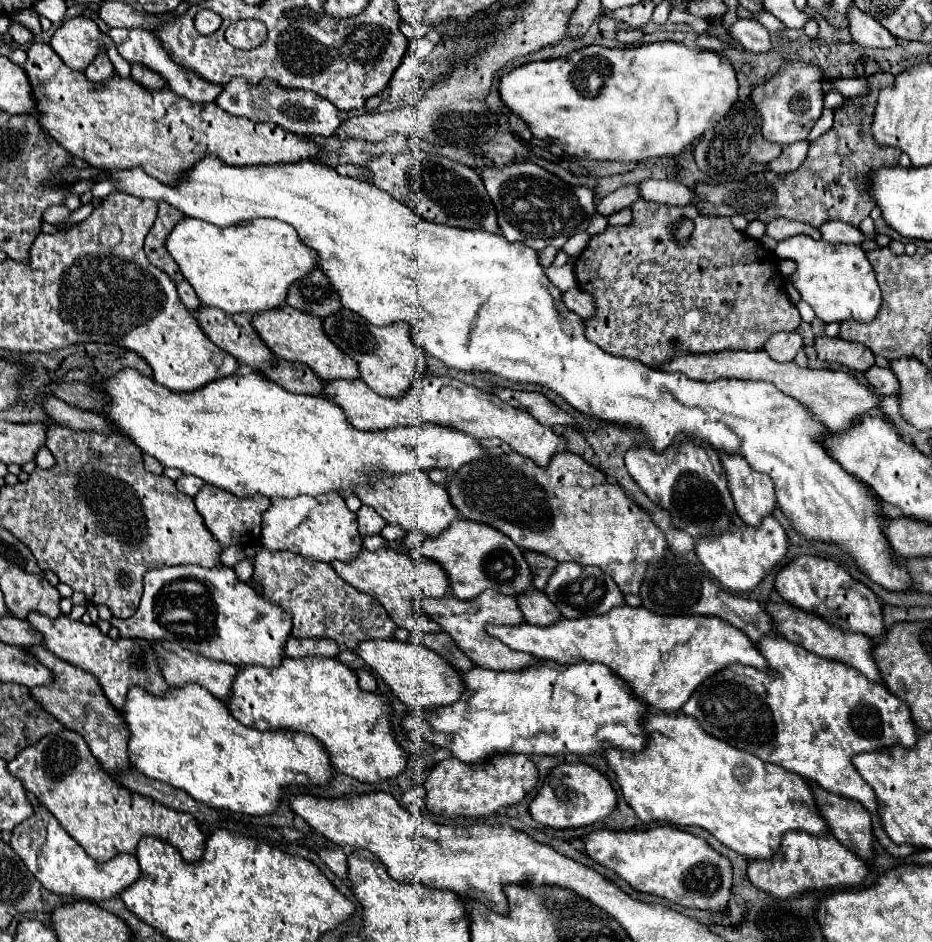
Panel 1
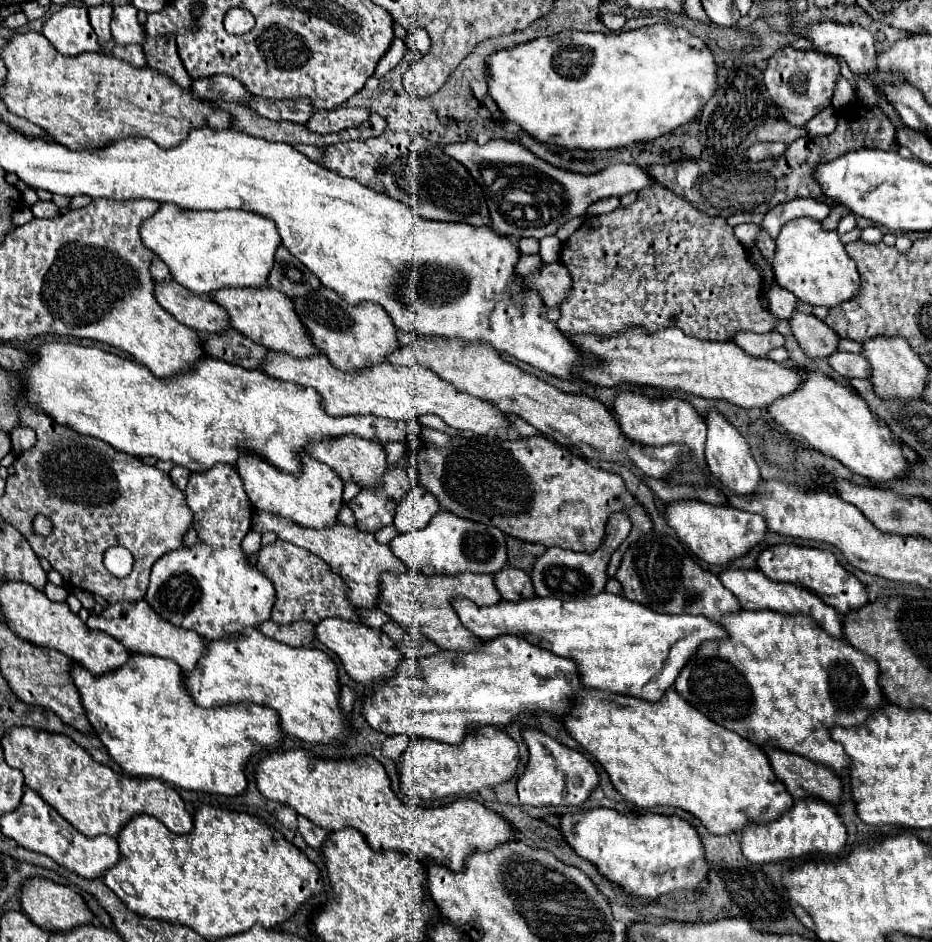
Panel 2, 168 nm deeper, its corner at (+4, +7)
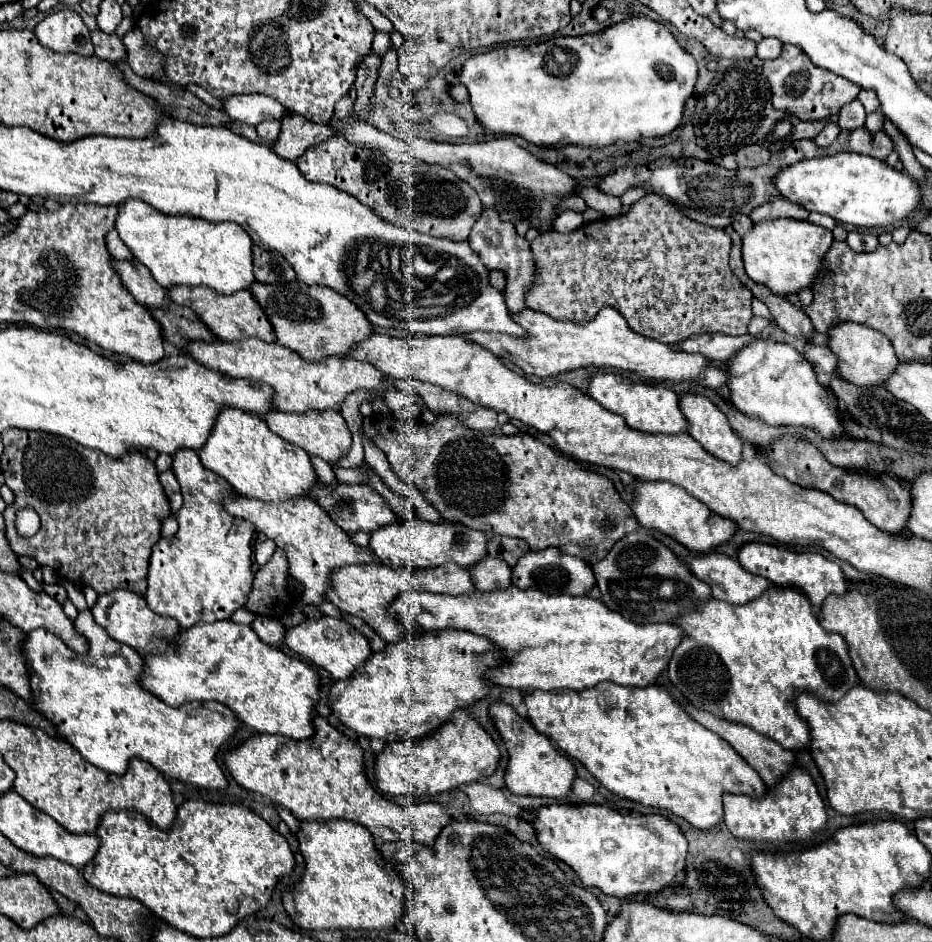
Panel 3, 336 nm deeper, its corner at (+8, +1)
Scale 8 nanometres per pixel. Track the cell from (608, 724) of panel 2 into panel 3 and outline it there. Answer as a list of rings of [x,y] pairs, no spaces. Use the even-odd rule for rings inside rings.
[[[605,681],[583,691],[525,691],[523,701],[531,725],[569,757],[579,759],[611,793],[649,807],[667,809],[697,829],[709,829],[723,819],[721,795],[725,791],[735,795],[765,793],[765,783],[757,771],[725,739],[693,721],[663,687],[621,687]]]

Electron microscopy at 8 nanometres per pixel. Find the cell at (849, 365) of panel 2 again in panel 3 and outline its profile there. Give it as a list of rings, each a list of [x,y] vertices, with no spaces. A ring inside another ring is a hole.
[[[807,343],[803,349],[803,357],[813,365],[817,375],[837,375],[837,357],[823,345]]]

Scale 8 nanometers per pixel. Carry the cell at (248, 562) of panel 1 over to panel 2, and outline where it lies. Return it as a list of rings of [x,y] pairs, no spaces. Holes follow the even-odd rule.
[[[254,530],[249,531],[244,537],[241,543],[241,549],[245,555],[251,555],[251,553],[257,553],[261,548],[261,533]]]

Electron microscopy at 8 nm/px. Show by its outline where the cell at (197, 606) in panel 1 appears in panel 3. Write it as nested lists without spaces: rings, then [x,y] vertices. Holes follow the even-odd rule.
[[[177,451],[177,455],[173,455],[173,473],[183,495],[183,505],[175,513],[179,531],[171,539],[161,537],[153,545],[145,599],[153,611],[189,629],[201,621],[213,623],[229,619],[235,609],[245,605],[253,581],[251,539],[255,527],[223,509],[223,497],[231,485],[217,473],[205,469],[195,451]]]

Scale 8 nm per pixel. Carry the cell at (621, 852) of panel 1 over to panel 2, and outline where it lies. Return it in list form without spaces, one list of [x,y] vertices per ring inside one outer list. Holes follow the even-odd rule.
[[[591,809],[563,815],[561,833],[579,857],[591,861],[609,881],[619,883],[627,893],[639,897],[657,899],[659,895],[667,895],[679,889],[689,891],[701,889],[709,877],[709,863],[705,861],[705,849],[697,829],[677,815],[659,815],[659,813],[621,815],[613,809]]]

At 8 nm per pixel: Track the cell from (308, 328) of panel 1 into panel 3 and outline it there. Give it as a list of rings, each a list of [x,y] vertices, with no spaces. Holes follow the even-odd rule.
[[[169,287],[169,299],[177,305],[191,307],[197,317],[209,327],[217,339],[231,341],[231,339],[247,339],[247,337],[259,337],[259,339],[273,339],[273,329],[269,327],[269,321],[265,319],[265,313],[261,307],[257,307],[257,301],[251,297],[249,291],[237,291],[233,295],[217,295],[215,291],[209,291],[207,287]]]

